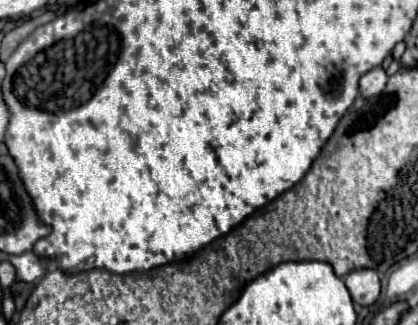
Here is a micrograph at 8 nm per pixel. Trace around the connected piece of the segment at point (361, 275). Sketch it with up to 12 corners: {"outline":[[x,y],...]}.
{"outline":[[354,269],[344,283],[358,305],[380,297],[380,277],[370,269]]}

